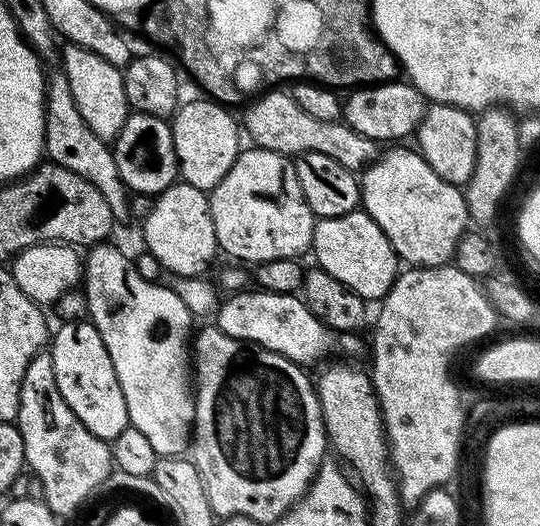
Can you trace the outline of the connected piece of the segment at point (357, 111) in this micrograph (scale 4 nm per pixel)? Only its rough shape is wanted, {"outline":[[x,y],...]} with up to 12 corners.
{"outline":[[409,82],[358,86],[341,119],[375,142],[413,137],[428,101]]}

